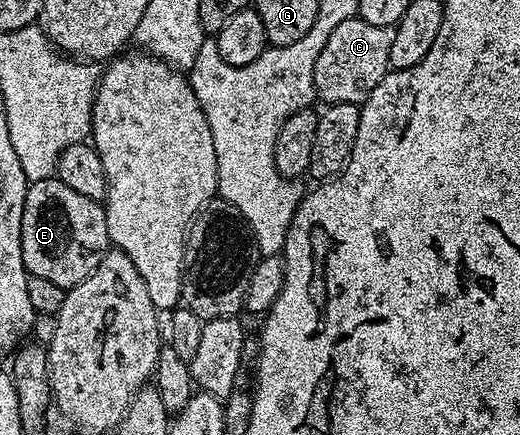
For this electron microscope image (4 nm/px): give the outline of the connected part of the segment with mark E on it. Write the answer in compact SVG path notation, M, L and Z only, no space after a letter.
M55 176L31 183L24 197L20 225L22 260L29 275L50 280L66 292L82 284L110 249L104 211L101 203L74 192Z

